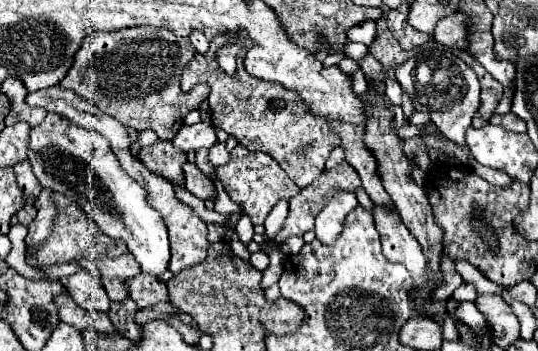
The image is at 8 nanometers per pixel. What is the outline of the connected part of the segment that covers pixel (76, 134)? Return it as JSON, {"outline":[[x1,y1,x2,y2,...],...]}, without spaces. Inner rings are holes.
{"outline":[[49,112,45,120,31,130,29,162,43,188,51,188,79,202,107,236,125,240,145,274,155,276,167,270,171,258,167,226,159,212,147,204,145,190,123,172,109,142,101,134,75,126,61,114]]}

